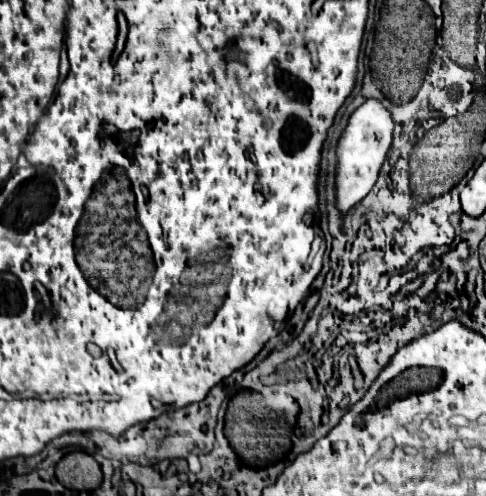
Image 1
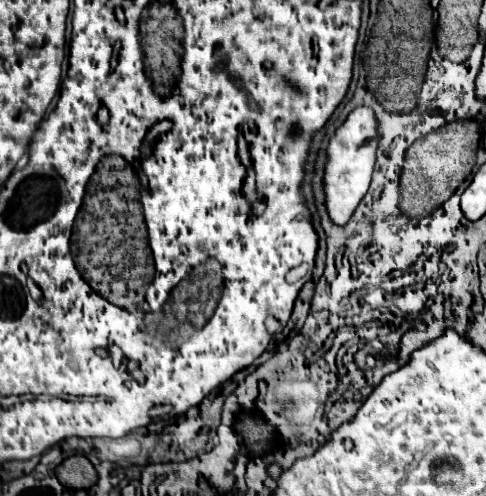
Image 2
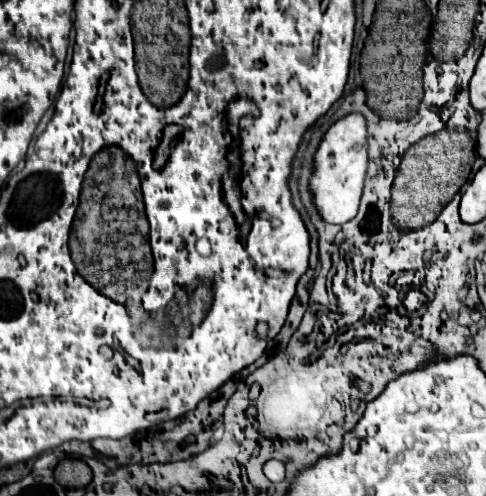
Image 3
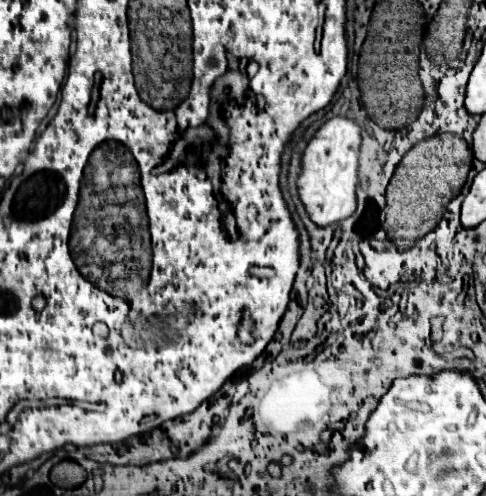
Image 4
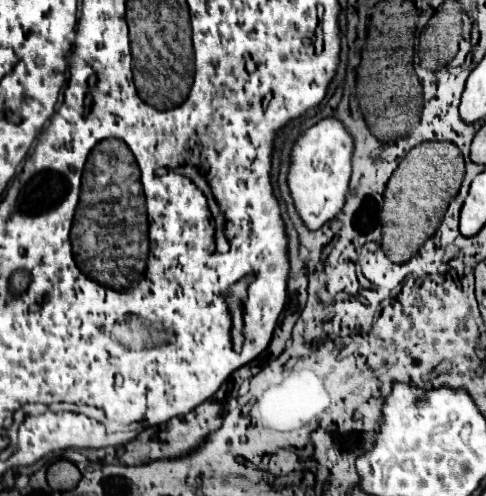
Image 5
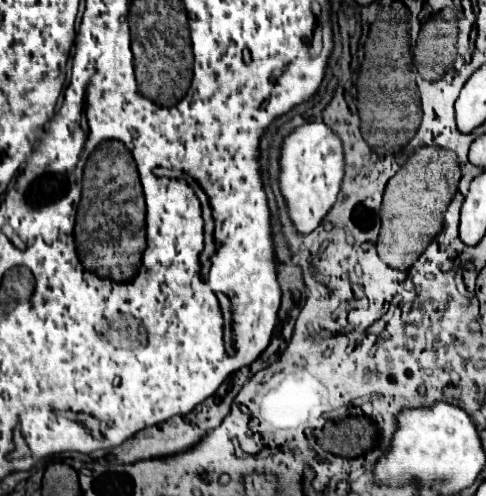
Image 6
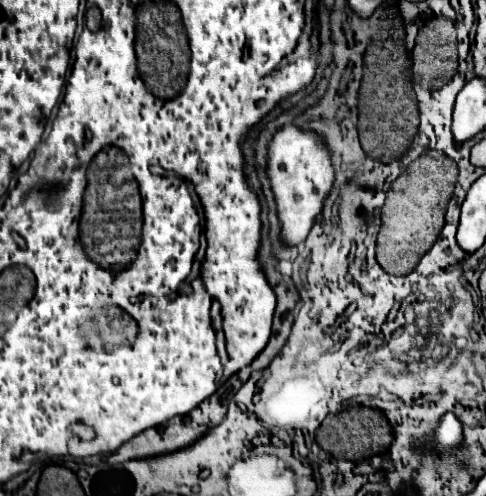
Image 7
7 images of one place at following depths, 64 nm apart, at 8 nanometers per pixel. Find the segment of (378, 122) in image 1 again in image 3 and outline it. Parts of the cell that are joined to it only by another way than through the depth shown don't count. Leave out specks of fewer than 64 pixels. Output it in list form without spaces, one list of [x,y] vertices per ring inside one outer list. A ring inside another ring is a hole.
[[[354,112],[340,118],[334,126],[330,126],[330,130],[324,134],[316,150],[314,166],[316,170],[310,178],[310,188],[314,192],[314,200],[322,218],[330,224],[346,224],[358,212],[358,204],[366,180],[366,168],[368,168],[366,116]]]

